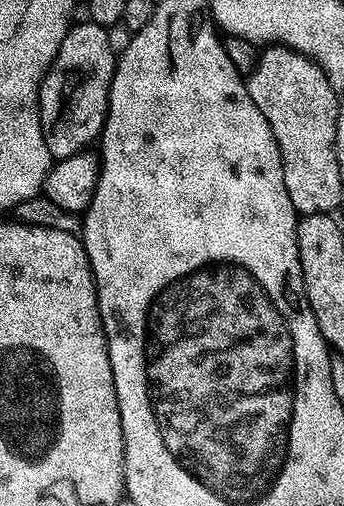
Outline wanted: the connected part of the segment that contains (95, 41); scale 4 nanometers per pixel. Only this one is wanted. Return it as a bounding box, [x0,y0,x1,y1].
[37,19,117,158]

